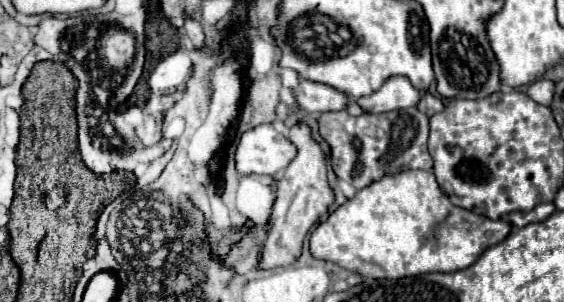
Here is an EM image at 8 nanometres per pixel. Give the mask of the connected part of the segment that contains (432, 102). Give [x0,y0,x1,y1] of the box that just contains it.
[418,93,444,117]

